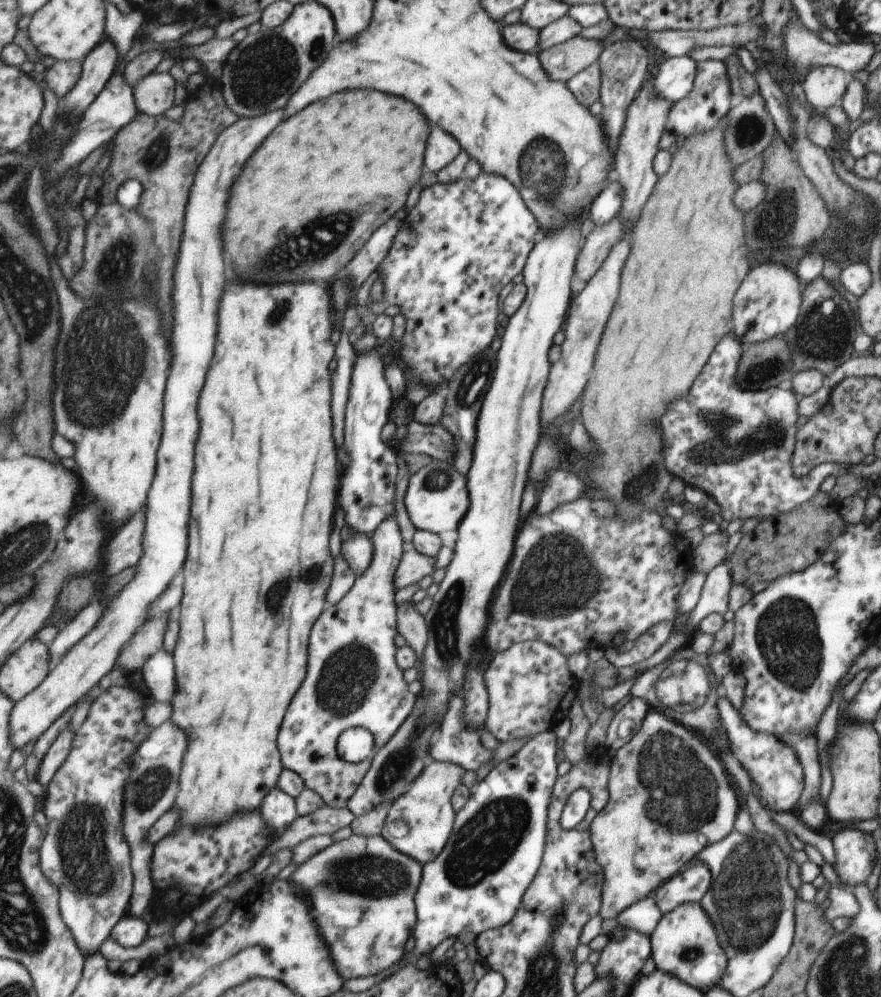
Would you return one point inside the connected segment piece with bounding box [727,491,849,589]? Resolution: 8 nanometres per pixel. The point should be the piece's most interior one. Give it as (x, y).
(809, 529)

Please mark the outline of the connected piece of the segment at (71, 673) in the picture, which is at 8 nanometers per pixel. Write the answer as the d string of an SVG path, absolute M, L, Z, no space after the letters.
M286 110L264 113L264 116L254 118L241 118L234 126L219 138L215 148L204 161L199 169L199 174L191 192L191 200L188 205L188 226L184 234L182 252L178 258L178 270L176 270L176 370L172 370L172 390L168 390L168 430L164 436L164 450L160 450L160 478L156 478L156 486L152 488L152 502L148 510L148 532L146 532L146 554L142 562L138 564L136 578L132 584L118 594L114 602L110 602L106 609L104 618L100 624L92 629L92 632L79 642L57 665L55 665L51 676L43 682L42 686L28 694L23 701L16 704L15 714L12 714L12 740L16 750L20 750L32 741L39 741L48 730L52 728L71 710L92 688L98 687L114 669L118 668L119 658L123 650L130 644L136 633L143 628L154 602L170 588L172 580L184 570L184 564L188 560L188 548L190 548L190 522L192 522L192 504L194 504L194 472L196 472L196 446L198 436L202 430L200 420L200 398L202 390L206 386L208 372L212 368L212 356L216 356L218 346L218 334L220 334L220 310L222 300L228 286L226 276L226 260L224 260L224 240L222 240L222 224L226 220L228 212L228 200L230 200L230 188L236 182L236 178L242 174L246 162L254 156L254 152L264 144L264 140L284 122Z

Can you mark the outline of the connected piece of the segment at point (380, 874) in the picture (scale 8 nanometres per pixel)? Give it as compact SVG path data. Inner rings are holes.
M353 834L344 842L334 842L323 852L302 863L292 873L292 882L306 888L310 910L330 944L331 958L334 958L336 968L344 980L380 974L402 958L408 928L416 924L414 896L420 884L420 872L423 870L418 860L397 851L381 834Z

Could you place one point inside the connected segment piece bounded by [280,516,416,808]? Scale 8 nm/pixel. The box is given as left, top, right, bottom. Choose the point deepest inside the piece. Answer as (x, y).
(353, 681)

